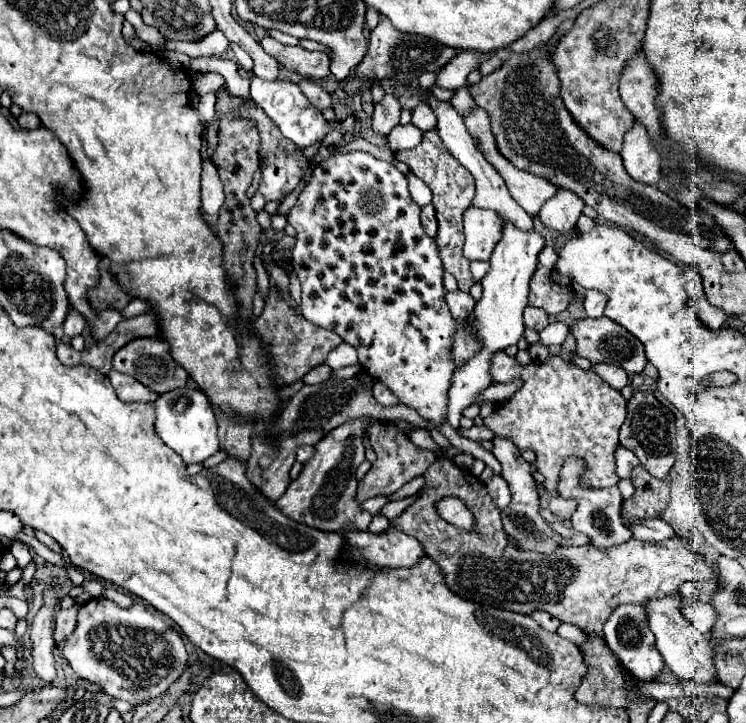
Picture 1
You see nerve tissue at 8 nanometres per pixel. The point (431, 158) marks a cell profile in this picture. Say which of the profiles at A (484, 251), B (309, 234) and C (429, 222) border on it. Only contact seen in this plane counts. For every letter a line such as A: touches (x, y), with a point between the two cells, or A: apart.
A: touches (463, 233)
B: touches (439, 254)
C: touches (436, 218)

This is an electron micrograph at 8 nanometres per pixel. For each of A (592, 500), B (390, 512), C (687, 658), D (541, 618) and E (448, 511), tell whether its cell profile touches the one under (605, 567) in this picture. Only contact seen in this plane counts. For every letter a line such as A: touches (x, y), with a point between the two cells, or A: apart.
A: touches (609, 547)
B: touches (404, 509)
C: touches (663, 597)
D: touches (548, 613)
E: touches (453, 523)

